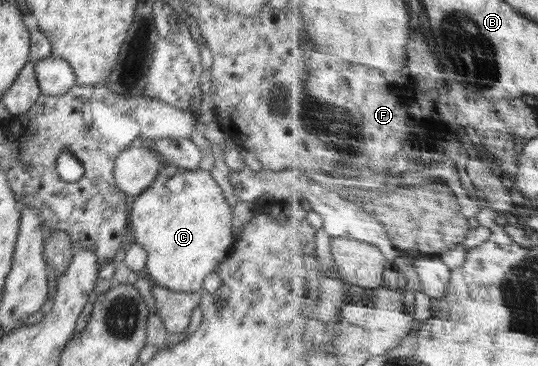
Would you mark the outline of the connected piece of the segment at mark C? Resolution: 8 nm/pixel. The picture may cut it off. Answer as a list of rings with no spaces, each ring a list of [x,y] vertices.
[[[165,163],[159,175],[137,196],[129,210],[129,227],[134,240],[147,252],[145,267],[151,284],[183,293],[203,291],[204,278],[215,272],[233,251],[236,236],[232,238],[232,211],[233,207],[226,203],[222,188],[214,181],[210,171]]]

